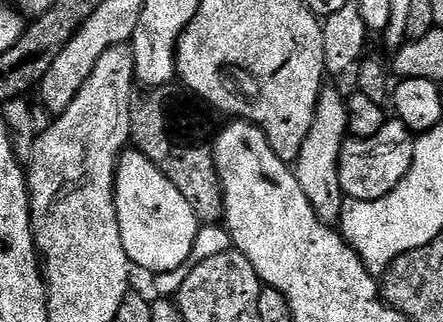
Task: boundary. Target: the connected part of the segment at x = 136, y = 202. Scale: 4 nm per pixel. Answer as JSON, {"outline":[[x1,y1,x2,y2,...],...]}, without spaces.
{"outline":[[135,147,125,148,116,164,116,214,122,231,122,247,126,247,126,255,135,268,137,265,152,273,172,273,189,264,201,222,190,211,190,203,186,203,178,187]]}

